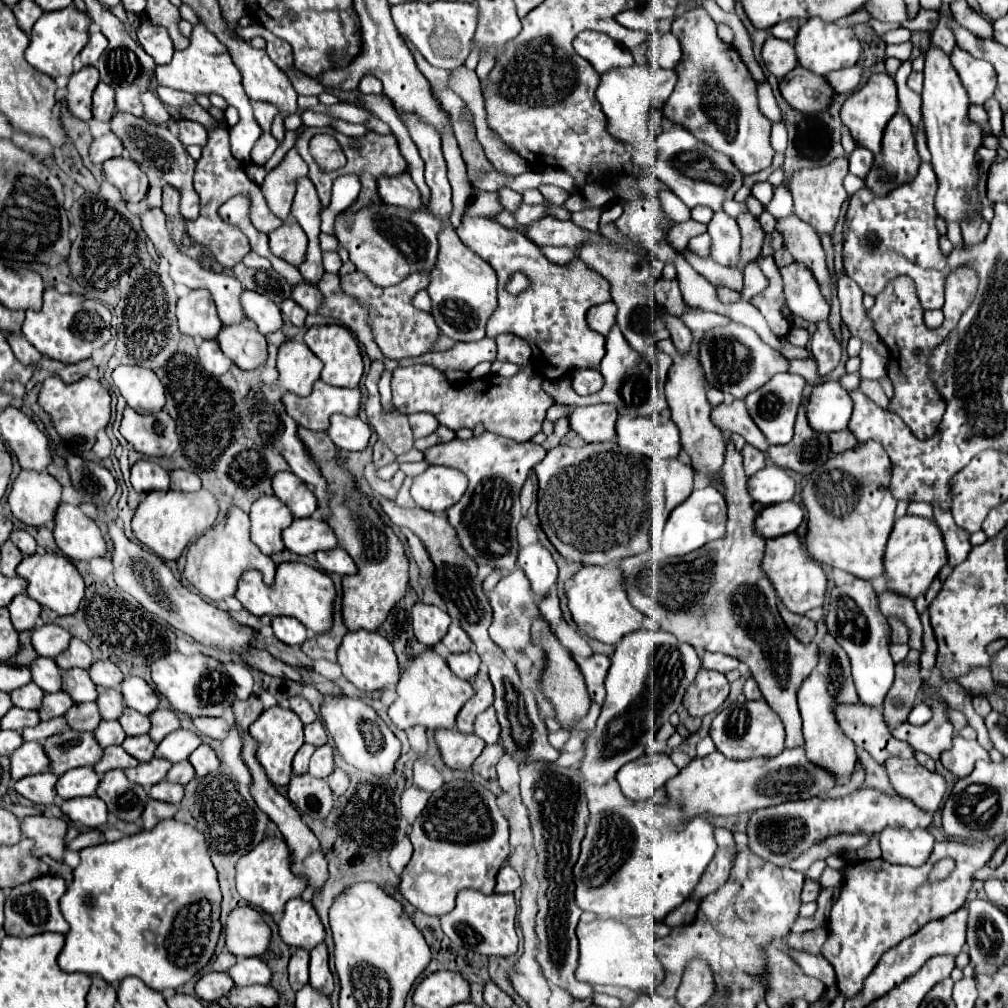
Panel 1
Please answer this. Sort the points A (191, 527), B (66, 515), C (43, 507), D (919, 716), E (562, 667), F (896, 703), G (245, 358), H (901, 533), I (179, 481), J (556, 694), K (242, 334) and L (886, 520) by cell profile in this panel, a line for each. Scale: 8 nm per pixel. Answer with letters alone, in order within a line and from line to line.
A
B
C
D
E J
F
G K
H
I
L

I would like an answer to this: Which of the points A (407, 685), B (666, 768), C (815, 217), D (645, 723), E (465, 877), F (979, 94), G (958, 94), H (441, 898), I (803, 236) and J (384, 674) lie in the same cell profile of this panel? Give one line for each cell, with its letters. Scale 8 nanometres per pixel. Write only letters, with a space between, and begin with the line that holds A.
A
B
C
D
E H
F
G
I
J

